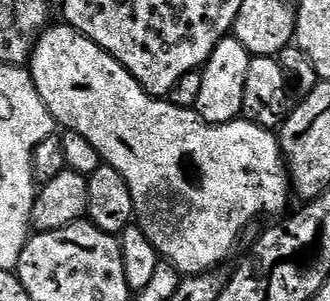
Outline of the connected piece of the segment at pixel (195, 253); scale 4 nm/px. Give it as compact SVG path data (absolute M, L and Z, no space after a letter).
M65 22L56 24L47 27L46 31L42 33L42 37L36 42L34 52L30 56L28 71L34 79L36 90L44 102L44 106L48 106L48 110L54 116L55 121L65 131L75 132L81 134L83 138L88 138L88 142L92 142L92 146L96 146L103 164L120 170L124 182L128 182L128 190L132 190L132 206L134 207L136 226L140 230L144 230L148 242L152 242L152 246L156 246L159 257L165 263L171 264L183 277L198 276L202 272L213 272L233 254L234 247L237 246L238 239L242 236L242 231L258 215L275 215L274 217L277 217L287 211L286 199L291 199L292 185L286 171L286 162L282 159L282 145L279 137L271 129L262 128L245 118L239 118L227 124L209 124L198 117L194 108L177 108L175 104L170 103L169 99L149 96L140 86L140 82L136 82L136 78L132 78L129 70L116 58L109 56L103 48L96 46L96 42L92 42L84 34L80 34Z

